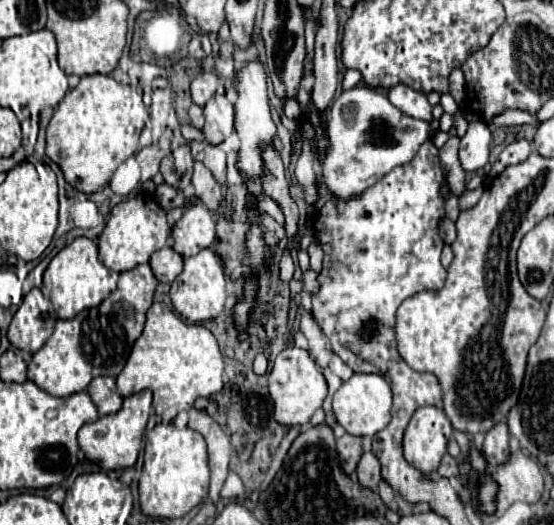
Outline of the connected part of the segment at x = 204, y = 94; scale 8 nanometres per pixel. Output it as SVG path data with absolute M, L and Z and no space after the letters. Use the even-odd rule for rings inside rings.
M200 72L194 80L192 80L192 102L198 104L198 106L204 106L214 94L216 94L216 88L218 88L218 78L214 72Z

